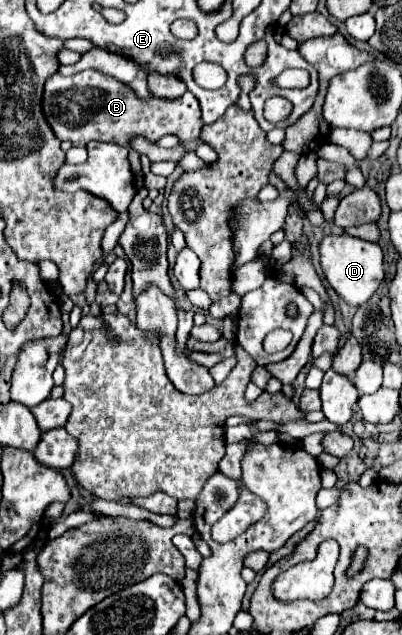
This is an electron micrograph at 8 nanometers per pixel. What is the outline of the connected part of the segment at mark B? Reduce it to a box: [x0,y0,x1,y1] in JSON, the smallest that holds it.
[44,69,204,147]

